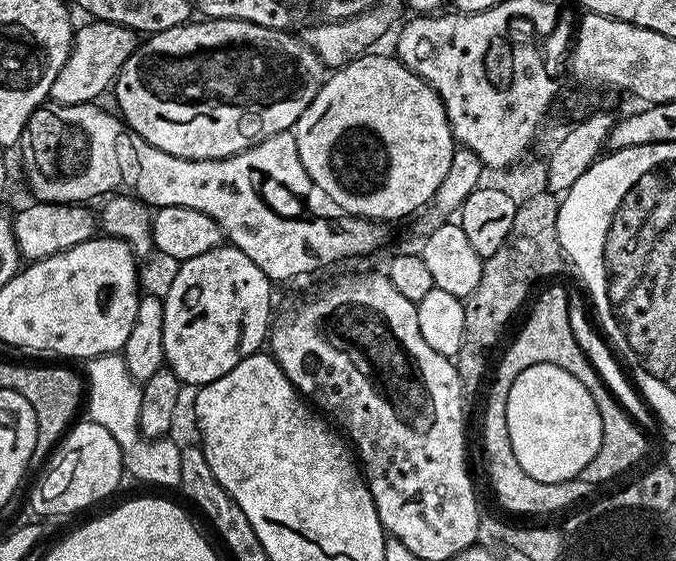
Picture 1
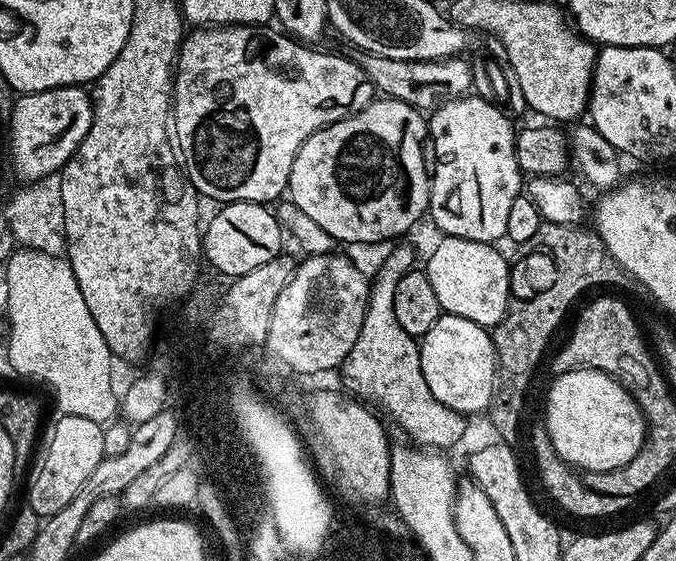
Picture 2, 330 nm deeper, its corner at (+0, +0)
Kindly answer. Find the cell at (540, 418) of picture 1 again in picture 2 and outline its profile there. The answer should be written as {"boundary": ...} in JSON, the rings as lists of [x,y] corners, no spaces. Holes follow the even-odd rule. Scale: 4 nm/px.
{"boundary":[[[572,368],[569,372],[559,373],[555,379],[548,392],[548,409],[544,412],[544,420],[548,423],[546,440],[552,449],[573,469],[584,472],[614,471],[629,464],[642,450],[648,432],[638,402],[634,402],[631,394],[618,381],[597,368]]]}

